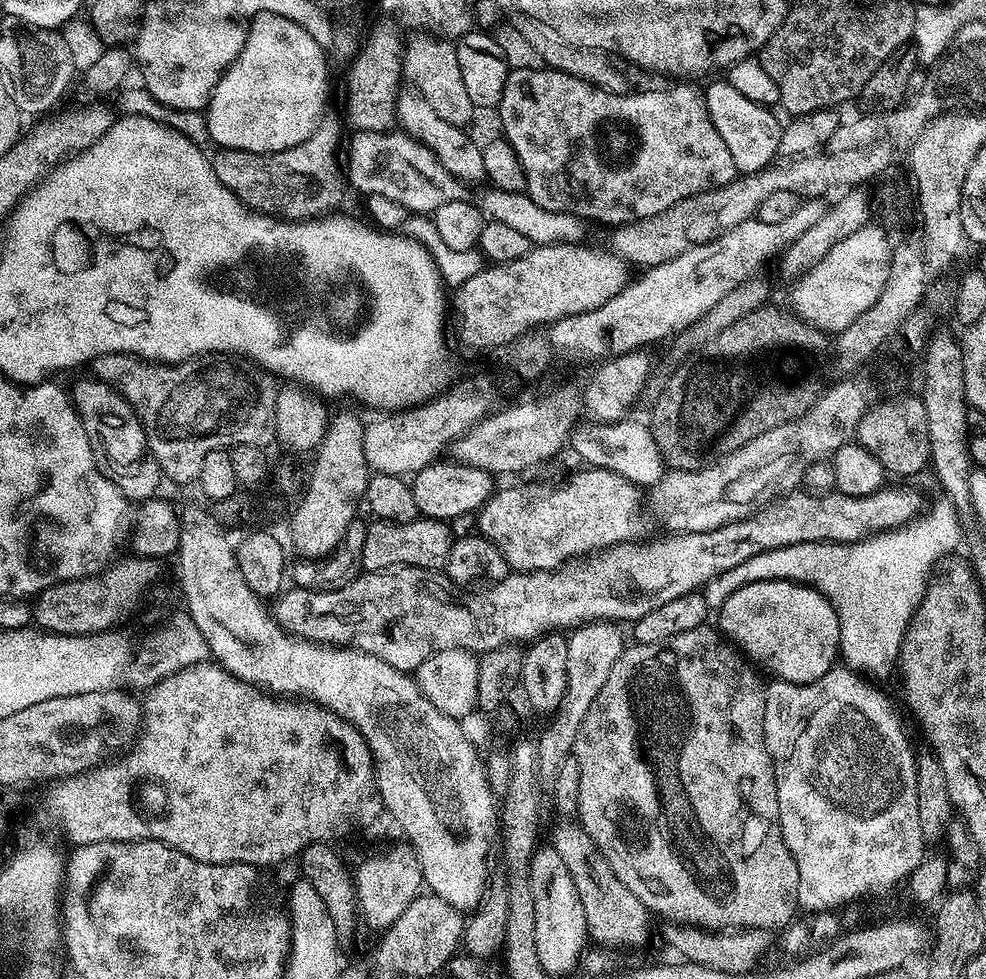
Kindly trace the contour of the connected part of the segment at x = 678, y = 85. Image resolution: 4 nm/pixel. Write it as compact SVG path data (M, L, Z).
M537 66L534 68L511 69L506 78L506 86L502 90L502 98L498 115L500 124L504 127L503 139L514 146L514 154L518 154L518 162L522 162L522 170L526 174L526 195L542 210L558 210L562 214L574 214L585 222L597 220L600 224L612 224L611 226L626 225L650 218L652 215L661 214L675 203L681 202L684 198L690 198L702 191L710 191L711 188L724 186L735 179L738 171L726 143L715 129L714 122L707 110L705 93L699 88L696 89L692 82L676 82L666 90L657 93L631 92L628 95L608 92L604 88L591 84L590 81L580 77L571 76L568 73L560 72L558 69Z

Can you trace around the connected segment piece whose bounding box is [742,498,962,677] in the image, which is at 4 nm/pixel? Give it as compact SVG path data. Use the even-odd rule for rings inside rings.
M946 498L939 499L933 502L932 509L924 517L921 515L898 528L889 528L849 544L795 544L763 552L742 562L742 574L746 574L748 584L763 580L792 580L796 584L809 585L814 591L823 594L828 599L828 605L836 612L843 663L873 677L888 676L891 672L893 675L900 658L901 638L912 620L914 610L920 604L936 561L944 555L955 553L960 544L962 523L956 516L956 507Z

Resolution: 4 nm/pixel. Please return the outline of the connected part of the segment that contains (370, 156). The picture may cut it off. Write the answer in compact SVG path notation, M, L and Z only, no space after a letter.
M403 130L387 132L351 133L352 141L346 144L346 180L365 197L390 198L407 208L412 214L434 214L438 206L454 204L465 199L465 181L455 176L438 162L438 158L425 144L419 144Z

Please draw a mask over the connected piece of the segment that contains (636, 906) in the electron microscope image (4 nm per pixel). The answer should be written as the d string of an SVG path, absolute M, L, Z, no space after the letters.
M579 826L560 828L550 840L551 847L562 857L570 878L574 878L574 887L578 889L578 898L582 898L582 910L586 914L586 926L589 937L604 948L640 948L652 932L652 920L648 907L610 870L610 862L598 850L596 843Z

